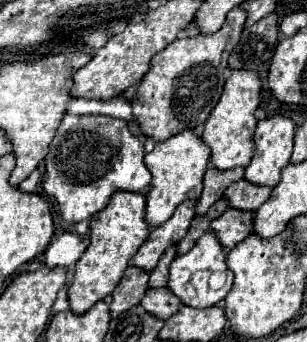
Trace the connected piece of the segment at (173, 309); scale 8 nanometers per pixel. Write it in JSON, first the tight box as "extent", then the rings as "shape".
{"extent":[140,287,184,319],"shape":[[[168,287],[148,289],[144,299],[140,301],[140,305],[144,305],[144,309],[148,313],[152,313],[154,317],[160,317],[160,319],[168,319],[184,307],[182,301],[172,291],[168,291]]]}

